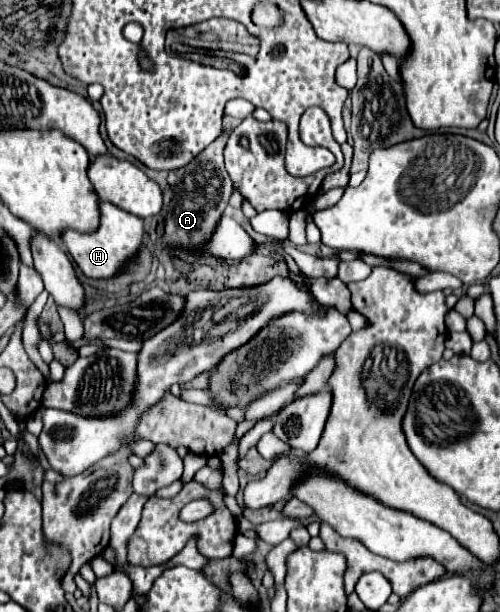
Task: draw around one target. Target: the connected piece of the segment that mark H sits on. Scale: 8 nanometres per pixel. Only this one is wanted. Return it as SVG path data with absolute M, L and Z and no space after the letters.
M101 201L99 213L101 213L101 219L99 219L97 231L85 233L85 235L81 235L79 231L65 231L65 235L61 235L61 241L63 241L65 249L69 251L69 255L75 259L77 267L87 277L111 279L115 273L121 271L121 265L139 251L141 241L145 237L145 227L137 215L121 211L119 207L113 207L113 203Z

